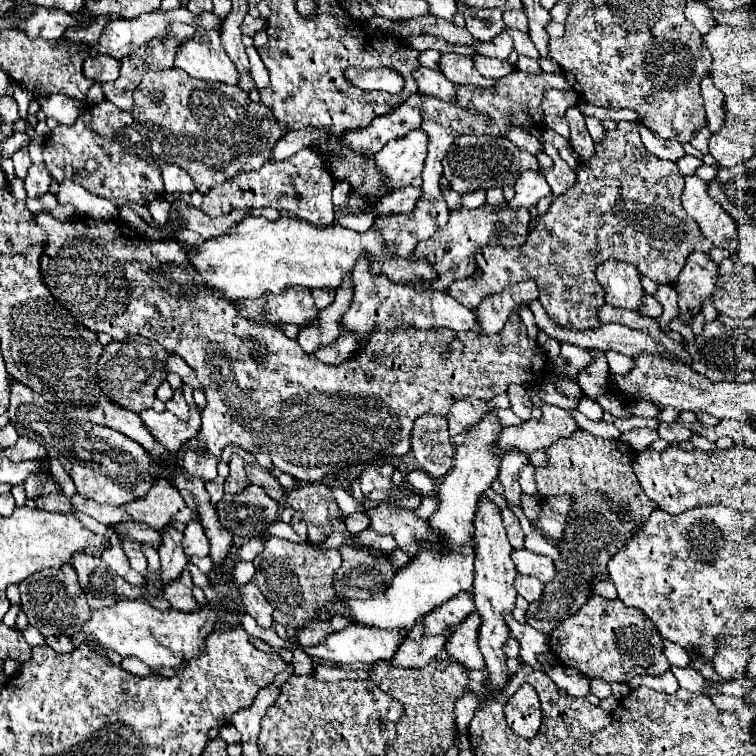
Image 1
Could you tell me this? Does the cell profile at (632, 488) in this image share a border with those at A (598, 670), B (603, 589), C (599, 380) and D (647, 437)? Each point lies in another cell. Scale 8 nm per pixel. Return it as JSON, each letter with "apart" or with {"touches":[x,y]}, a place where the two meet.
{"A":{"touches":[569,616]},"B":{"touches":[592,586]},"C":"apart","D":{"touches":[627,444]}}

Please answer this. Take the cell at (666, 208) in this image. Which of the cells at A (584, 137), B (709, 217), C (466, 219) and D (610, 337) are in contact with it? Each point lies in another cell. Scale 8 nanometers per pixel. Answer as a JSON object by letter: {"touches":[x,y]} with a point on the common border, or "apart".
{"A":{"touches":[592,156]},"B":{"touches":[691,217]},"C":{"touches":[499,246]},"D":{"touches":[560,324]}}

